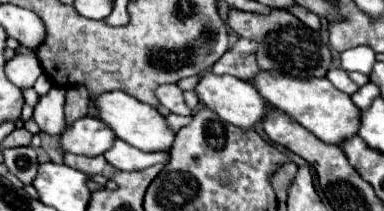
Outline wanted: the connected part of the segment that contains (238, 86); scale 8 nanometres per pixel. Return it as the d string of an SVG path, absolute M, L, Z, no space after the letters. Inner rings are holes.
M205 72L193 90L195 90L195 94L199 96L199 102L205 108L213 110L221 120L225 120L225 122L229 122L233 126L253 128L265 116L265 102L259 96L259 92L255 90L255 86L251 82L247 82L247 80L239 80L239 78L227 76L227 74L217 76L213 72Z

